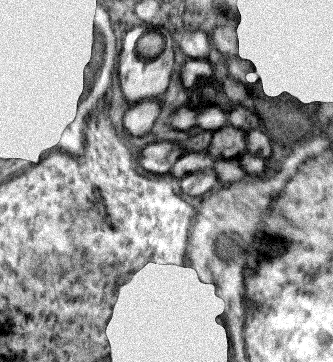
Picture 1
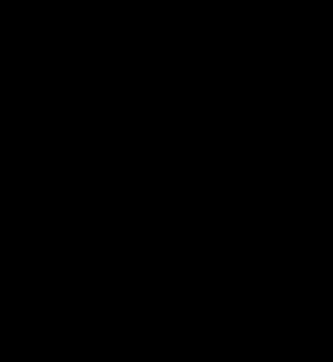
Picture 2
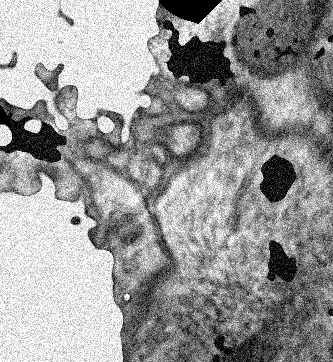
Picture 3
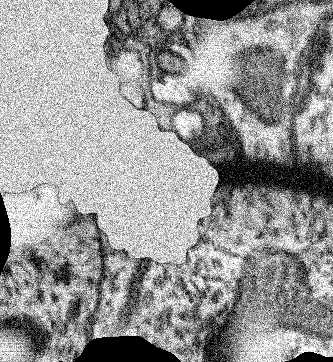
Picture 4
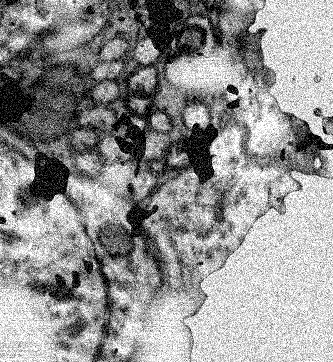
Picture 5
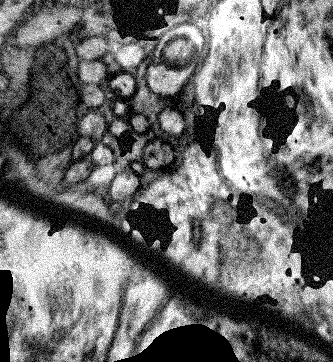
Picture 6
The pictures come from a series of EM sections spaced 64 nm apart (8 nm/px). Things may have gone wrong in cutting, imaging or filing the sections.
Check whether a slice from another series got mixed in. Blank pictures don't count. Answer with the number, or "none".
none

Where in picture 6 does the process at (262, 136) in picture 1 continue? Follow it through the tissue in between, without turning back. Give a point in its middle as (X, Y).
(82, 149)

